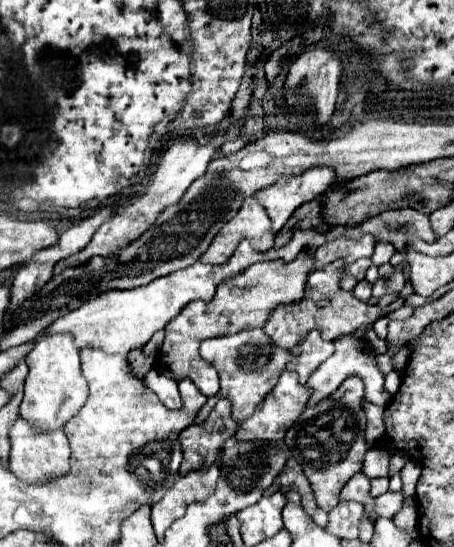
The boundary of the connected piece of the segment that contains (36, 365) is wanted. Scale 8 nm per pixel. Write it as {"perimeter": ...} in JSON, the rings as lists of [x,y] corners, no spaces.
{"perimeter":[[[51,334],[41,338],[25,358],[29,374],[25,380],[25,396],[19,406],[19,416],[31,422],[39,432],[61,430],[85,404],[87,382],[81,374],[79,350],[73,346],[71,334]]]}

